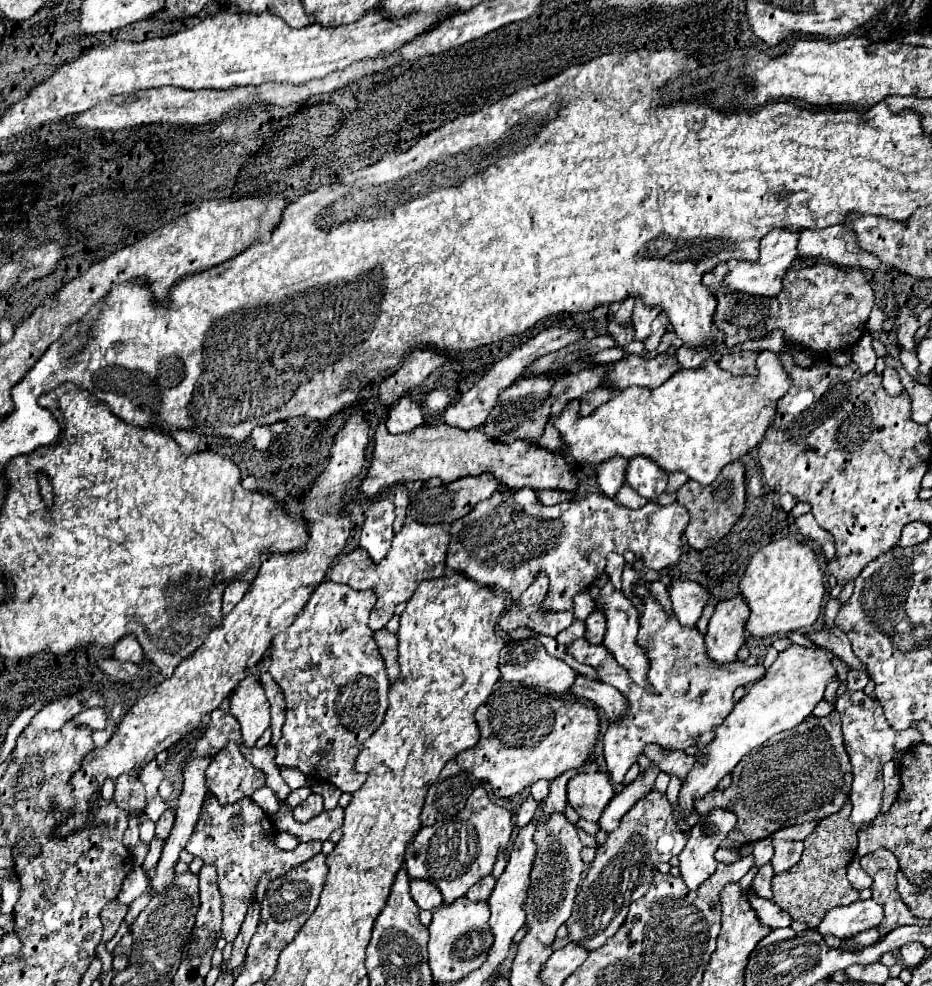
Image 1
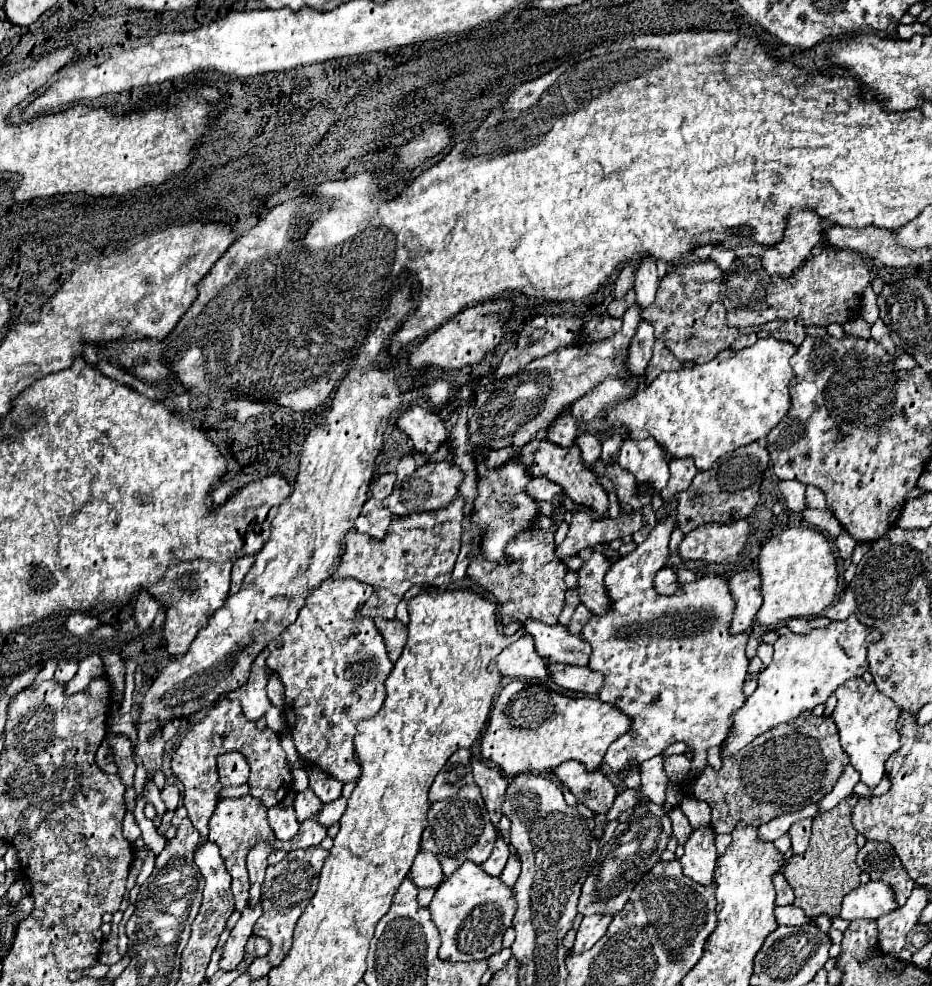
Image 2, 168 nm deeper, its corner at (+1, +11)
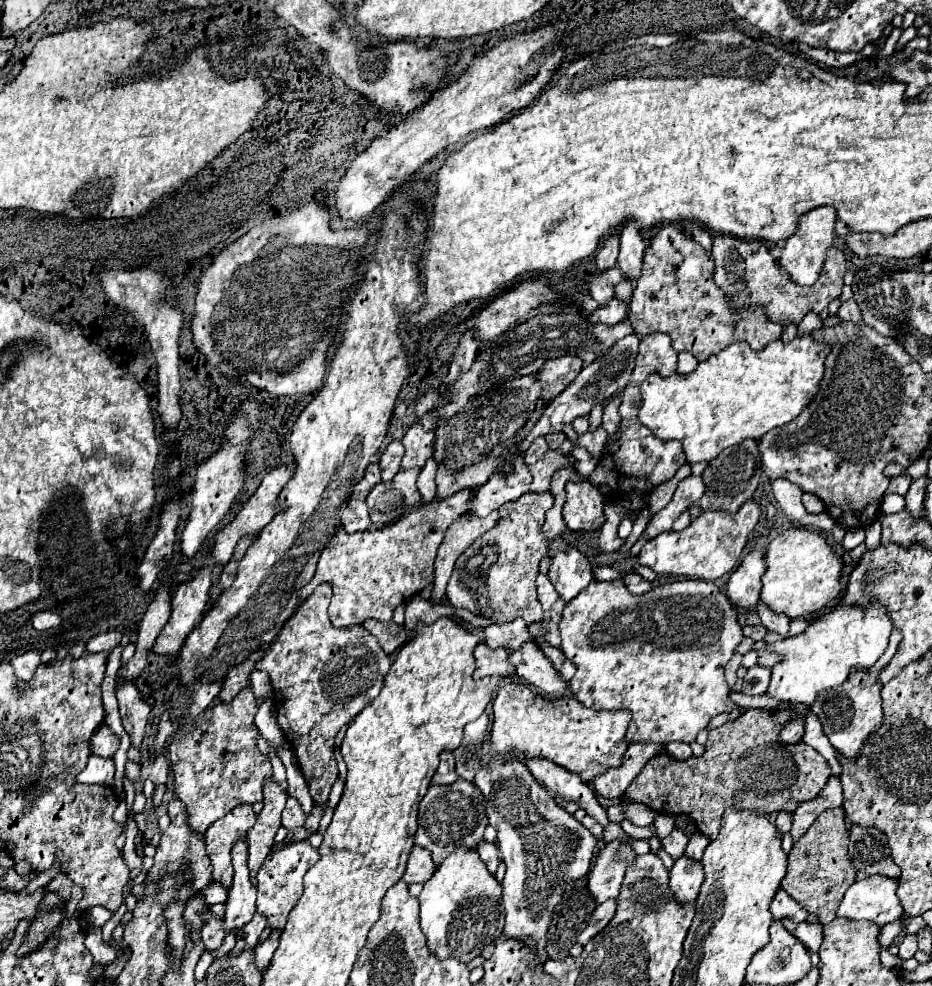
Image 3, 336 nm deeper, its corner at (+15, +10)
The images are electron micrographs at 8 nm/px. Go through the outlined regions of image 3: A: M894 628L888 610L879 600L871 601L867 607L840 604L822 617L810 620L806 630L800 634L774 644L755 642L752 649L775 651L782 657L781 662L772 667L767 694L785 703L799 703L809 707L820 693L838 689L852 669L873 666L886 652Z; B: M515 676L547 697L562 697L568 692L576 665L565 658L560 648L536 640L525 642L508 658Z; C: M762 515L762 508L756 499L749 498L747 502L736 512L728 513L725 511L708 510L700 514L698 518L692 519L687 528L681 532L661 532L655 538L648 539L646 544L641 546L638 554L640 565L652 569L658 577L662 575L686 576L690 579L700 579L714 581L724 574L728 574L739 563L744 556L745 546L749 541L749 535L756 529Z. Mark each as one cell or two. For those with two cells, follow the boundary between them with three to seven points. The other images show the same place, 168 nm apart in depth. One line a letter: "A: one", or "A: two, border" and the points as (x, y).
A: one
B: two, border (537, 642), (536, 644), (557, 673), (568, 683)
C: one

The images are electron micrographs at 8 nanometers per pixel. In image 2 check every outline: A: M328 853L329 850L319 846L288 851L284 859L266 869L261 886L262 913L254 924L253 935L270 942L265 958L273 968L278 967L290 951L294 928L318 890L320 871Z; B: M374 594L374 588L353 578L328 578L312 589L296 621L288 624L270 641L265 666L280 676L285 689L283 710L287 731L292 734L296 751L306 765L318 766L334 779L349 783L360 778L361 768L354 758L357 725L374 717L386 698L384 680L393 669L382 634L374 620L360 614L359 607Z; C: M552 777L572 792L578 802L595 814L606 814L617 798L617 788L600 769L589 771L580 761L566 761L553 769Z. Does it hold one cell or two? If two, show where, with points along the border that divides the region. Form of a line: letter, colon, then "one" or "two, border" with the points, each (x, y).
A: one
B: one
C: one

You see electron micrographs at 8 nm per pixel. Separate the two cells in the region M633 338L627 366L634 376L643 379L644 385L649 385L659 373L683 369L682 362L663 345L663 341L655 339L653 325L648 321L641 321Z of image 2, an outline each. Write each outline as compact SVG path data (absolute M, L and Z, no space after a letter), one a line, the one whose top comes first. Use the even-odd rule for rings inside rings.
M642 320L633 338L628 351L627 366L634 376L642 380L646 367L653 356L654 342L657 341L653 325Z
M657 340L654 342L652 359L645 370L643 384L649 385L655 377L658 377L659 373L680 369L683 369L682 362L668 350L666 345L663 345L663 341Z

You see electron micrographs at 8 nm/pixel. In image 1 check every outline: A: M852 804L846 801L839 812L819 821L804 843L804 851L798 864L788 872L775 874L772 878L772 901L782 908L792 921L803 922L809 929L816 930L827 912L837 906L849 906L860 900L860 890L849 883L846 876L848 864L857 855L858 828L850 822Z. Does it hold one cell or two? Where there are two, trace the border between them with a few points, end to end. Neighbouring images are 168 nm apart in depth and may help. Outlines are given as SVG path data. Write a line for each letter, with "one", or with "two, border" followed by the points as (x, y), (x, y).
A: one

